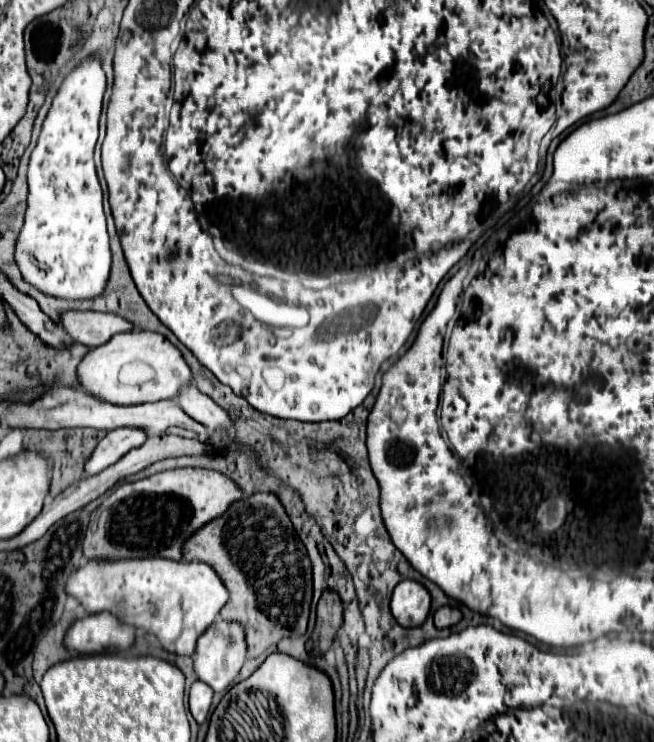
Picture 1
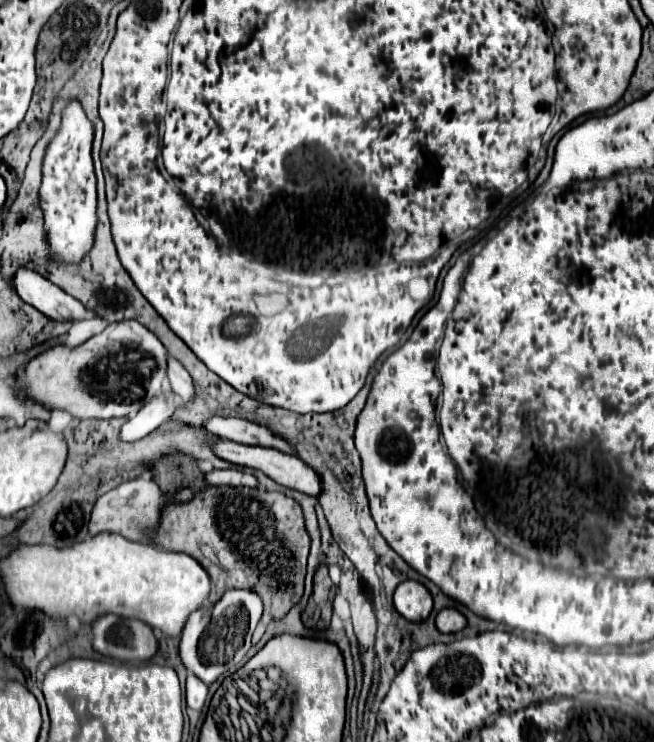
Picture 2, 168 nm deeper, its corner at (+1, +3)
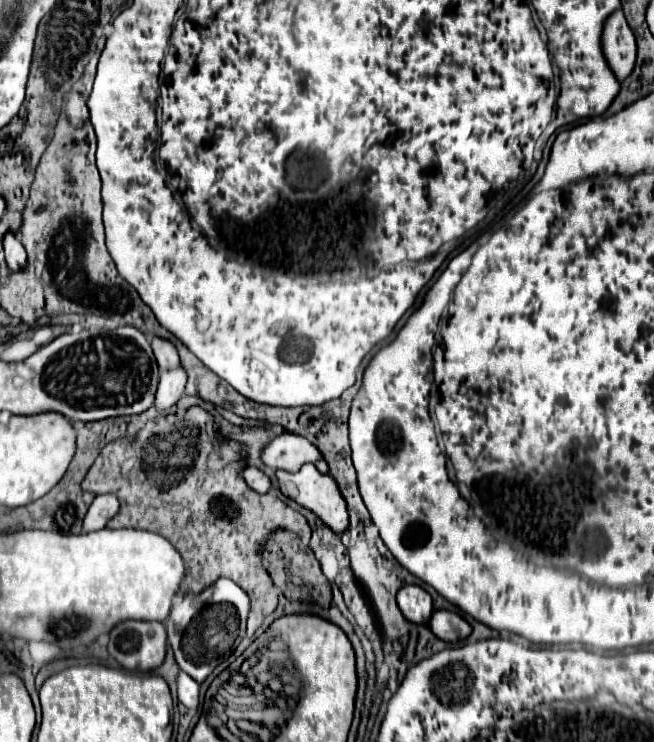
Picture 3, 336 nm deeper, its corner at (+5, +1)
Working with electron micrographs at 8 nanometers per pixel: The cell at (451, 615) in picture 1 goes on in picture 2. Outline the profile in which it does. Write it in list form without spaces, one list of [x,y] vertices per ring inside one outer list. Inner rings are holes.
[[[444,608],[438,612],[436,616],[436,628],[444,634],[450,634],[450,632],[460,632],[464,630],[468,624],[468,620],[454,608]]]

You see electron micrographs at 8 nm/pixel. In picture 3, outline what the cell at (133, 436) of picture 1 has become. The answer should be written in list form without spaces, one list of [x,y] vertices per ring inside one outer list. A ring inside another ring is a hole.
[[[176,368],[174,372],[162,372],[160,384],[156,390],[154,408],[160,414],[166,412],[168,408],[172,408],[182,398],[184,386],[186,386],[186,372],[182,372],[182,368]]]

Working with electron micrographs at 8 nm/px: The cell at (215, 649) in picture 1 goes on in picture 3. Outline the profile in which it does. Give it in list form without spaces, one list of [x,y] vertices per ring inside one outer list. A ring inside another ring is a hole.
[[[222,578],[214,582],[210,588],[206,588],[206,592],[200,592],[192,598],[184,598],[180,604],[176,604],[170,612],[168,644],[174,650],[178,666],[198,684],[202,684],[220,662],[228,660],[238,640],[246,636],[248,612],[248,594],[228,578]]]

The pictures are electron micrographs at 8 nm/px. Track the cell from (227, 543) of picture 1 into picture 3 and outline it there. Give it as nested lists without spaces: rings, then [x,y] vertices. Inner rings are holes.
[[[194,406],[184,414],[166,414],[148,422],[146,428],[134,440],[118,440],[110,442],[102,448],[98,460],[88,470],[82,488],[94,494],[116,494],[120,500],[120,512],[110,520],[108,528],[136,528],[150,530],[174,544],[174,548],[182,554],[186,564],[186,580],[182,582],[182,596],[196,596],[214,584],[218,578],[234,580],[252,600],[250,616],[248,616],[248,638],[262,626],[264,618],[272,614],[278,606],[278,588],[270,578],[266,560],[262,556],[262,546],[278,528],[296,532],[304,544],[310,542],[310,526],[306,518],[294,508],[286,506],[280,498],[272,494],[258,494],[246,486],[246,482],[238,476],[242,470],[242,446],[236,442],[228,442],[220,436],[214,418],[202,408]],[[216,452],[220,458],[218,470],[208,470],[208,456]]]

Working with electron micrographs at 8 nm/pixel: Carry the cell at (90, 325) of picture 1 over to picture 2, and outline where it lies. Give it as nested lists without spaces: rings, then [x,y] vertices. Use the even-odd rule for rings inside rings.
[[[20,266],[12,278],[16,294],[38,308],[42,314],[54,320],[90,320],[96,318],[92,310],[86,310],[76,298],[54,286],[50,280],[40,276],[32,268]]]

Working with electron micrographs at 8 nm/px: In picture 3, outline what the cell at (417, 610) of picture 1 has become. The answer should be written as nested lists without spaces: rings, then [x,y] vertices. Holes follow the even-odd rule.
[[[406,584],[398,590],[398,608],[406,620],[414,624],[428,624],[432,616],[432,598],[424,588]]]

